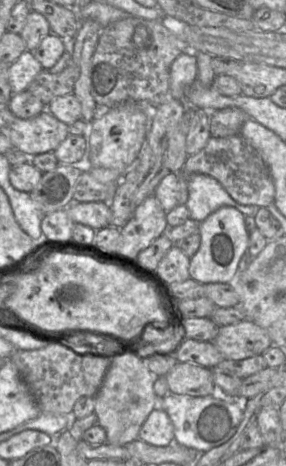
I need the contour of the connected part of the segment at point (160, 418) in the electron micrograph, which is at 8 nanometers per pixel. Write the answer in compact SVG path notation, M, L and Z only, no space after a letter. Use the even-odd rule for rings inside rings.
M155 407L148 415L138 438L155 446L168 446L174 442L174 426L161 407Z

